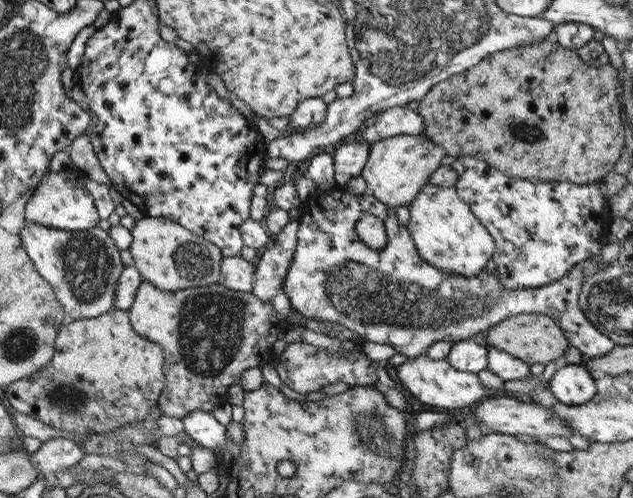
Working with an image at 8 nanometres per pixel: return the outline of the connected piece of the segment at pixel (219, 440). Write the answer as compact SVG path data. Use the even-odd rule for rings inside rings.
M191 411L180 419L182 431L203 448L216 449L224 444L225 429L211 413Z

